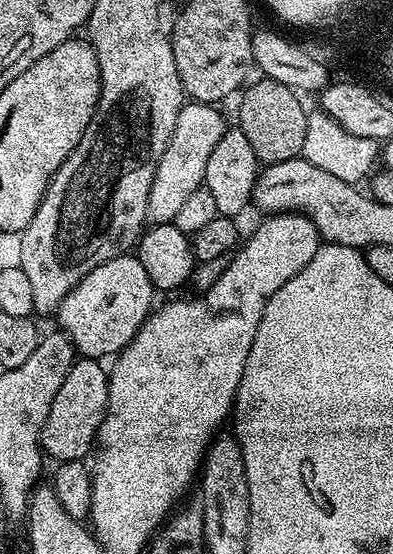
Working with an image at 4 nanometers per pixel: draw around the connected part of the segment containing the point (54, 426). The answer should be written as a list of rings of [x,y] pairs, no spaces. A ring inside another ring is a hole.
[[[80,356],[69,367],[69,375],[65,375],[65,383],[61,383],[57,395],[53,395],[53,407],[49,407],[49,419],[39,440],[44,454],[50,460],[52,457],[52,462],[86,458],[86,453],[88,456],[96,444],[109,399],[109,373],[99,365],[102,364],[96,358]]]

